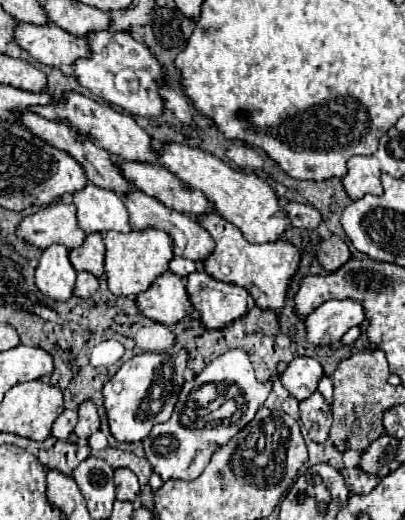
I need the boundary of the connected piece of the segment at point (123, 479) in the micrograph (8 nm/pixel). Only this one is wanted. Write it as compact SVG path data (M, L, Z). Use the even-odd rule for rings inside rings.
M117 469L115 471L115 487L119 501L137 501L139 499L139 481L131 469Z

